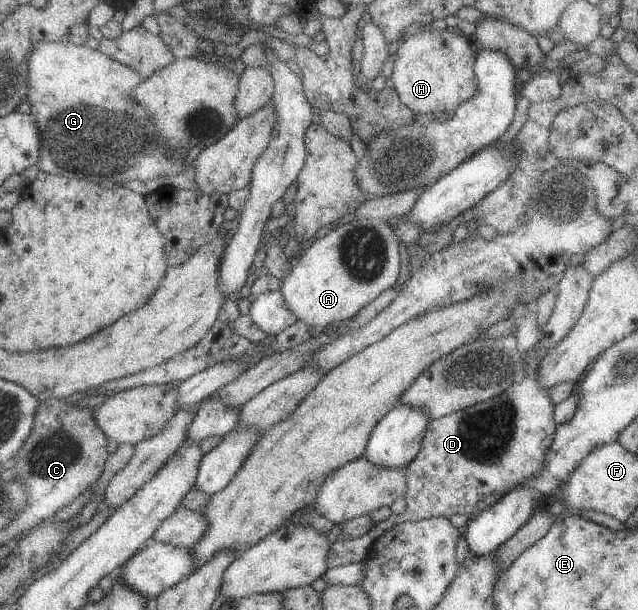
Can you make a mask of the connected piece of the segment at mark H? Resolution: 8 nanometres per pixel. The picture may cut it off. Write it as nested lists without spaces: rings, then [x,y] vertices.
[[[425,27],[401,40],[396,53],[391,79],[401,102],[414,113],[451,111],[453,116],[461,103],[466,103],[478,93],[478,80],[474,73],[477,44],[456,29]]]

